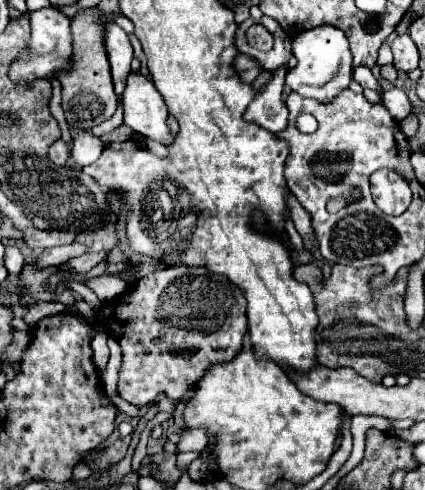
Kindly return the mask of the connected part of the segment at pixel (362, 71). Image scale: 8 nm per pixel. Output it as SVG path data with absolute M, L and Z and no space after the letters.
M355 66L355 68L353 68L353 80L359 82L363 88L379 90L379 82L377 82L377 78L373 76L371 68L367 68L367 66Z

